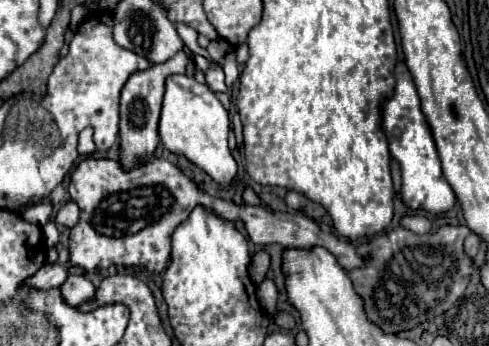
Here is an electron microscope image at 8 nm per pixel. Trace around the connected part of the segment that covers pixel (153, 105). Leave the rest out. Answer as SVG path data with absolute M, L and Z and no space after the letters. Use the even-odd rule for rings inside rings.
M180 50L174 58L170 58L164 64L152 64L144 72L134 72L124 88L122 88L122 98L120 98L120 162L124 168L134 168L140 158L148 158L156 146L158 146L158 118L160 118L160 108L162 108L162 98L164 98L164 84L166 78L172 74L184 74L190 58L184 50Z

